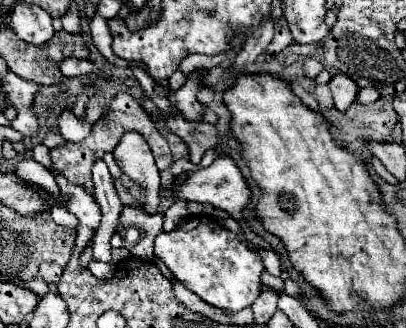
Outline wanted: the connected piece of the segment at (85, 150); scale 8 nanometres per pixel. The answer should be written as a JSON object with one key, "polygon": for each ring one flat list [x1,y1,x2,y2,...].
{"polygon":[[118,93,114,99,112,99,112,105,110,105,110,113,106,119,100,119,94,127,92,127,92,133,82,141,82,143,66,143,64,147,56,147,50,149,50,156,52,159,52,165,54,167,54,173,64,173,72,183,82,183,86,185,86,189,92,193,92,163,96,159,100,159,104,153,108,151,114,151,114,147,118,145,120,137,126,133,126,131,138,131,150,145,152,153,154,153,154,159,156,159,156,165,160,171,164,171,166,167,170,167,172,163,172,155,170,155,170,149,168,149,168,143,166,139,158,133,158,129,154,127,154,123,150,121,148,113,142,109,142,105,138,105,138,101,134,97,130,97,128,93]]}

